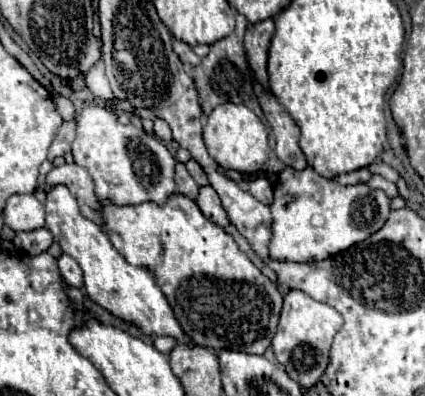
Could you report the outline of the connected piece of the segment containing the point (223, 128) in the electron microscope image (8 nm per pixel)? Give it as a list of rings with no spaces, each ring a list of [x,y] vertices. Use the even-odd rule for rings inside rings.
[[[222,103],[218,105],[204,125],[204,143],[210,157],[224,169],[236,169],[240,173],[258,173],[268,161],[268,131],[264,123],[244,105]]]

